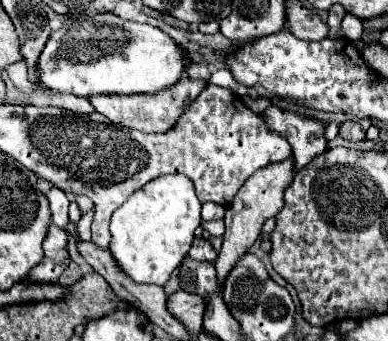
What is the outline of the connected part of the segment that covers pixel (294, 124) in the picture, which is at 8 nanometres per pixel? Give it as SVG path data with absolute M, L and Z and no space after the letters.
M270 104L262 116L264 122L268 122L270 130L284 134L290 142L296 160L296 170L306 166L316 154L322 154L328 148L328 140L324 136L326 124L322 120L284 110L276 104Z

